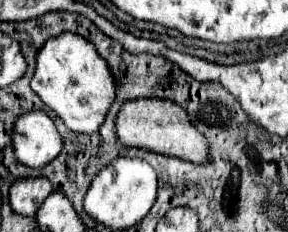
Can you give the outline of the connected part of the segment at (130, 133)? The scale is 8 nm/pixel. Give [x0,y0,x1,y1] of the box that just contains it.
[115,99,207,163]

